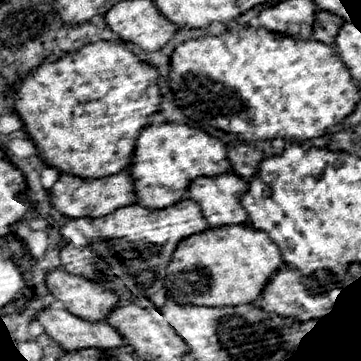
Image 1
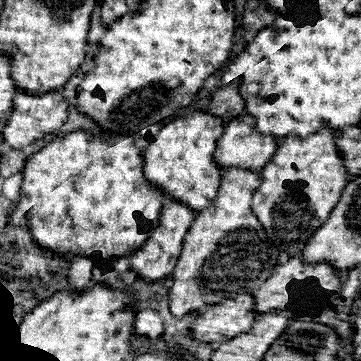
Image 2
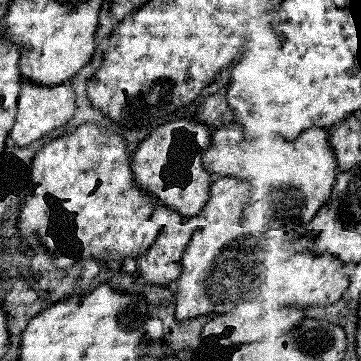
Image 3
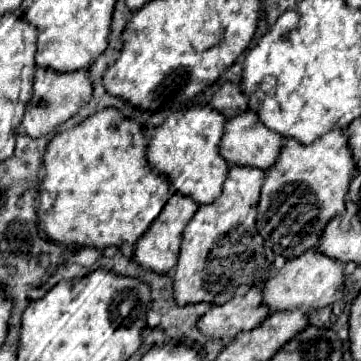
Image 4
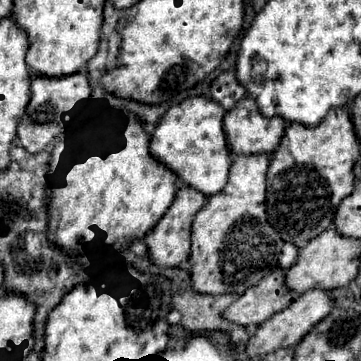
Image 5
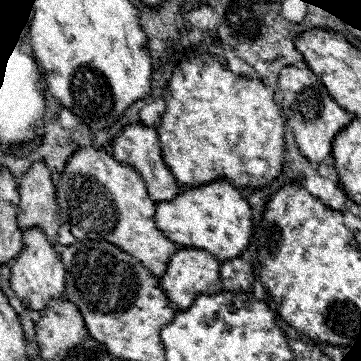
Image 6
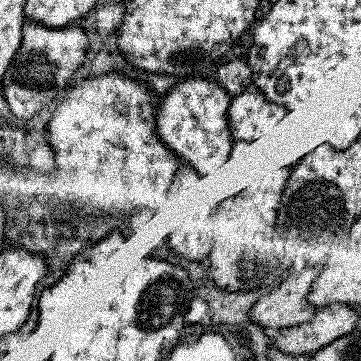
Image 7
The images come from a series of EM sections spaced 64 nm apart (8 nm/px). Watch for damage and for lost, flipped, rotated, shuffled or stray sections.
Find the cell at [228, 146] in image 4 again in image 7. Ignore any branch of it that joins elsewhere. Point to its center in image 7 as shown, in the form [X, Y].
[251, 117]

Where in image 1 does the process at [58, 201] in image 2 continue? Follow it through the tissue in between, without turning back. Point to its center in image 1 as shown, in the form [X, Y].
[84, 113]

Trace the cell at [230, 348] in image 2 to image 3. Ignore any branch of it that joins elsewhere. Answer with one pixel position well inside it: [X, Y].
[248, 359]

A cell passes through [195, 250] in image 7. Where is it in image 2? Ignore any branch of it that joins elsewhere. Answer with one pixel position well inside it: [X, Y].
[156, 260]

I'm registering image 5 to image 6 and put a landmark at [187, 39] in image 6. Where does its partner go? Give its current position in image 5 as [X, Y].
[55, 248]

